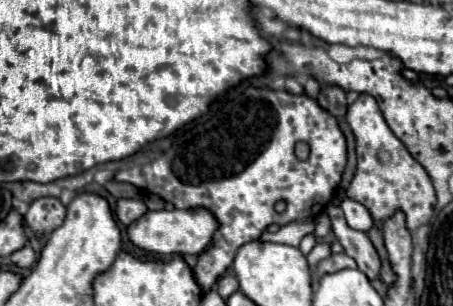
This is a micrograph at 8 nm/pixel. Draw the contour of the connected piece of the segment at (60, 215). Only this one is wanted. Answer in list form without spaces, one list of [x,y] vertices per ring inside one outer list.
[[[42,197],[36,199],[28,213],[24,215],[24,227],[34,235],[34,237],[46,237],[52,233],[52,229],[58,229],[64,221],[66,207],[54,199],[54,197]]]

